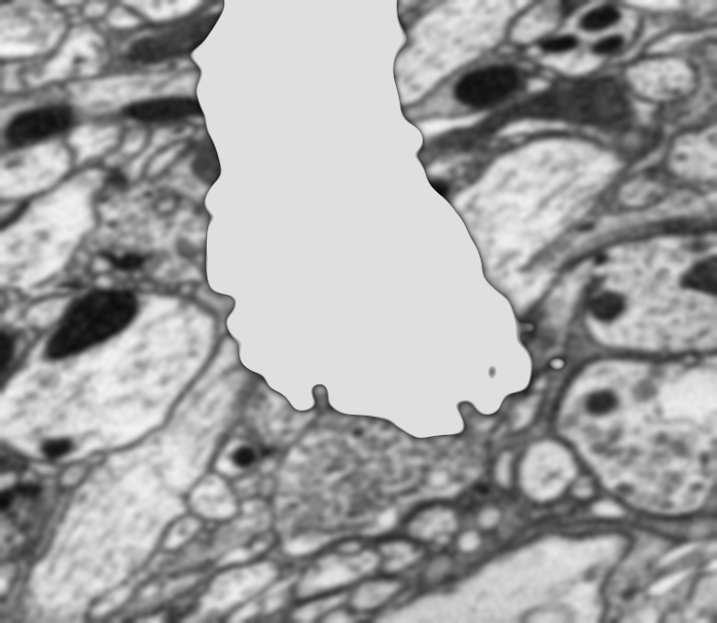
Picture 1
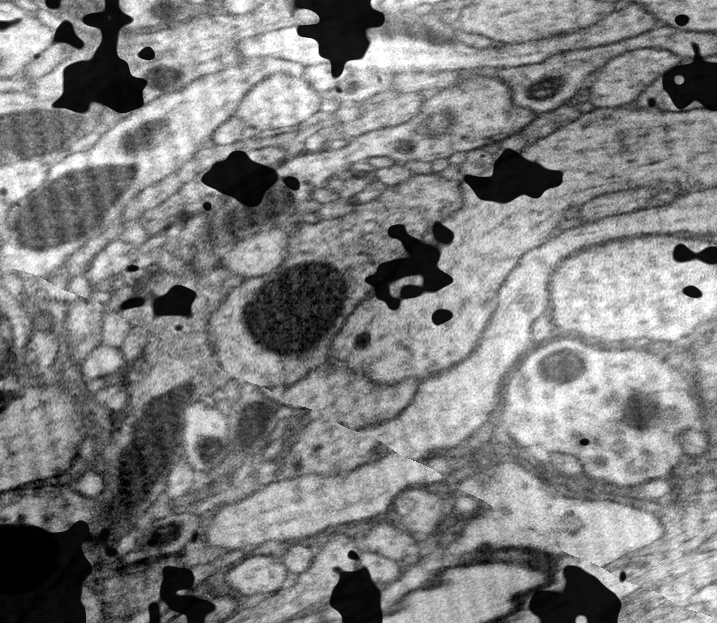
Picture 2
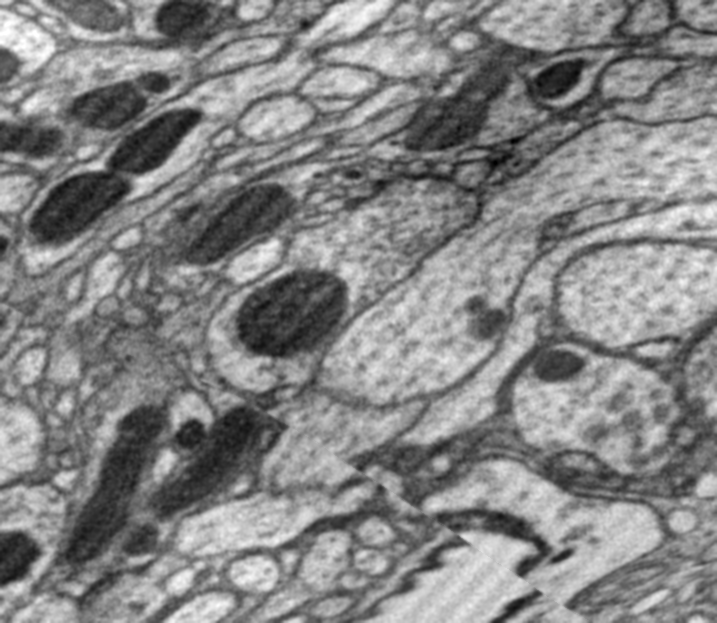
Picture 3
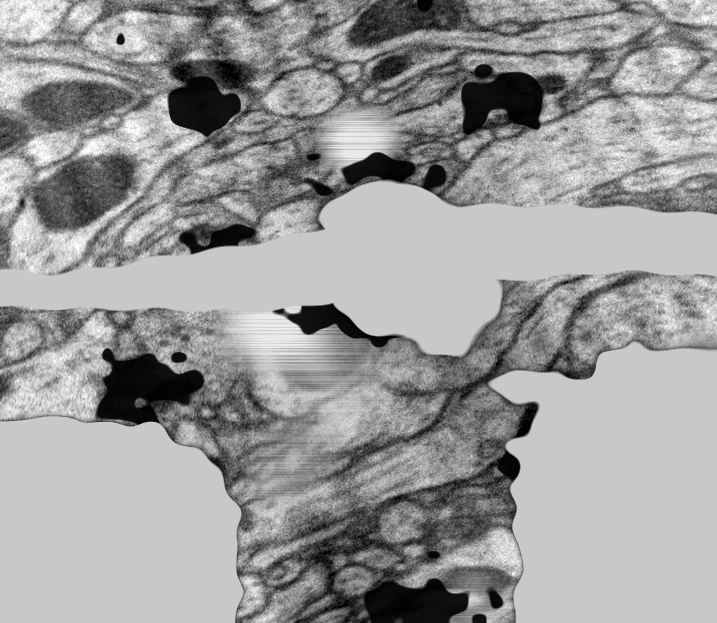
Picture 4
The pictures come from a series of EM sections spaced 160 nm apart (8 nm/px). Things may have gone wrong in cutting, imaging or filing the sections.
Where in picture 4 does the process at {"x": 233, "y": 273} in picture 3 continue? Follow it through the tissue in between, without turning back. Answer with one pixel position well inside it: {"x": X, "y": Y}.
{"x": 283, "y": 228}

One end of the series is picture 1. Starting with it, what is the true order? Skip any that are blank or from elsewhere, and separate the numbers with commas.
1, 4, 2, 3

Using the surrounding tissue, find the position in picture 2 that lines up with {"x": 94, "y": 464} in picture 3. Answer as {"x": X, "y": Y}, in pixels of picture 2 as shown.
{"x": 101, "y": 468}

